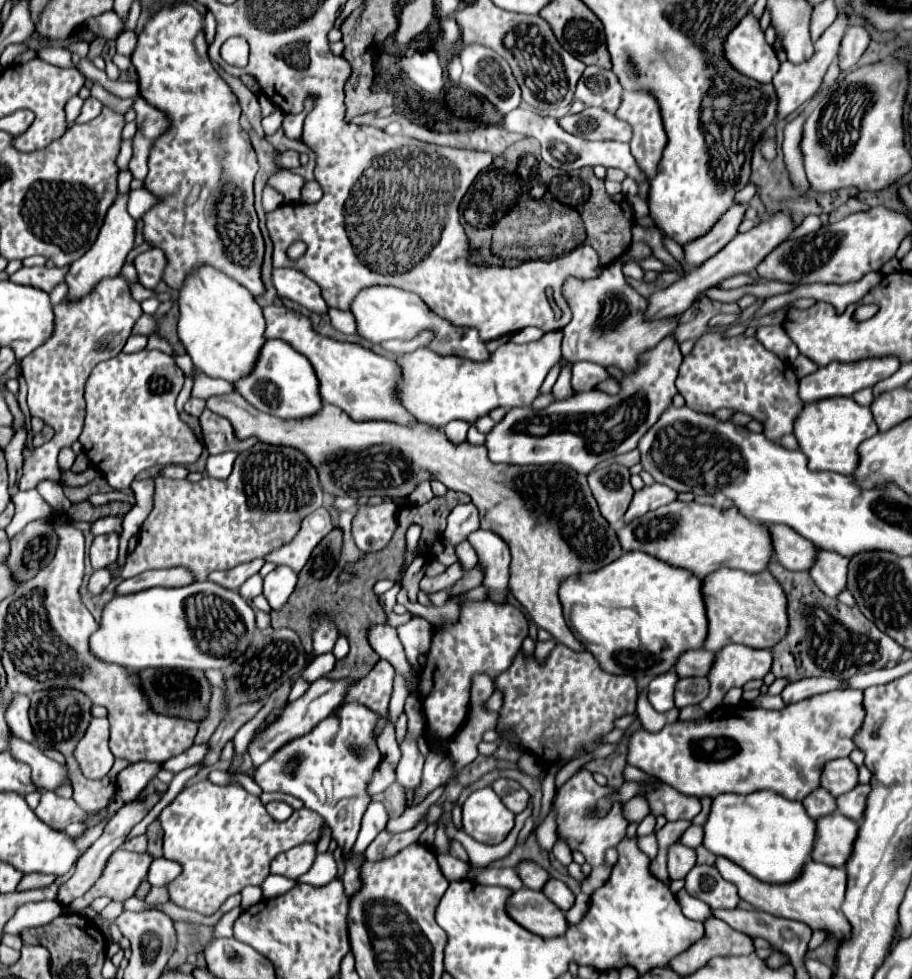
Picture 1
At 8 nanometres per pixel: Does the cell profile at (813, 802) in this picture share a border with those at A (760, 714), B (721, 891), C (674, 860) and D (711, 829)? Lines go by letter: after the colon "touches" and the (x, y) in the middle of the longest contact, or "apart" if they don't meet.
A: touches (809, 793)
B: apart
C: apart
D: touches (807, 812)

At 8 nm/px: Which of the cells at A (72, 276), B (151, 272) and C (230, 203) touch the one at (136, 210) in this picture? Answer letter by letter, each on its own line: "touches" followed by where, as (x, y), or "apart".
A: touches (127, 210)
B: apart
C: touches (154, 203)

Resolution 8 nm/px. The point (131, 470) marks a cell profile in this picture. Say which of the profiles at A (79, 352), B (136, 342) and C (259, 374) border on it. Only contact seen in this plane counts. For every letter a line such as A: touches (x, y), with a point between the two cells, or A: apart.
A: touches (84, 390)
B: touches (133, 353)
C: apart

